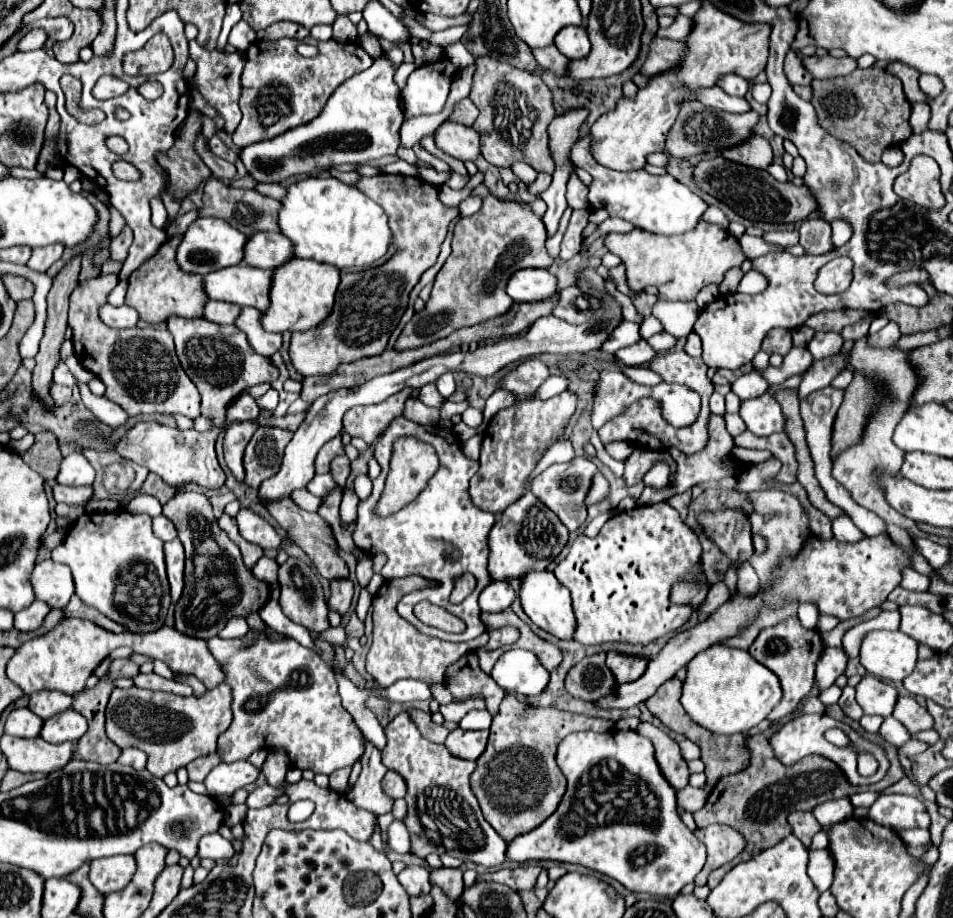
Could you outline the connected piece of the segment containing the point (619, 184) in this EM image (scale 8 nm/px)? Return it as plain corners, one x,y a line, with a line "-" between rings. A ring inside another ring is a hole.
582,138
572,148
572,160
578,168
584,168
592,174
590,184
590,208
604,208
610,216
618,216
626,222
632,222
636,228
656,232
656,234
682,234
694,228
698,220
704,216
708,204
686,184
678,182
670,174
652,176
648,172
614,172
600,166
590,156
590,140

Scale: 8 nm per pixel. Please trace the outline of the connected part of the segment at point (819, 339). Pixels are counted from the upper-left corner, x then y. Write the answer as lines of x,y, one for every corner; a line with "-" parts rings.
816,332
816,336
806,346
814,358
828,358
838,354
842,346
842,338
836,332

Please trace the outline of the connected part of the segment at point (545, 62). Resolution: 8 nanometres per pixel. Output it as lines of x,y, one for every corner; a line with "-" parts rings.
556,46
536,48
536,50
532,50
532,52
534,52
538,64
540,64
544,70
554,72
556,76
568,76
570,60
566,60
566,56
562,56
562,52
558,52

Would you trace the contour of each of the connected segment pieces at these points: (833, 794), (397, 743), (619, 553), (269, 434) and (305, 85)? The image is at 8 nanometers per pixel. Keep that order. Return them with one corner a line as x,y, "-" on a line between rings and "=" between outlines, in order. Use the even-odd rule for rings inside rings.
756,734
746,740
750,752
752,752
752,764
734,776
722,778
710,792
708,802
702,810
694,812
694,822
698,828
706,828
708,824
728,824
736,832
746,834
746,848
728,866
720,866
708,876
708,888
714,888
724,874
737,864
750,860
753,856
778,844
786,836
790,836
792,830
786,830
786,812
792,810
812,810
816,804
850,796
856,792
862,792
866,788
850,786
840,772
838,766
834,766
828,758
822,756
810,756
810,762
806,766
806,778
804,778
804,760
796,762
794,766
782,766
776,756
770,752
770,744
766,734
=
408,712
396,714
394,720
384,726
384,732
386,748
382,750
382,764
404,776
408,786
408,812
402,822
410,832
412,854
418,858
426,858
432,852
440,856
450,854
462,862
474,862
486,868
500,866
506,860
506,842
484,820
478,800
470,790
470,774
476,762
456,758
442,744
422,738
=
668,502
636,506
610,518
596,538
580,534
574,540
570,554
554,570
556,578
572,592
572,606
578,620
574,640
584,646
606,642
648,646
690,620
690,608
670,602
666,550
662,546
660,550
650,550
650,544
646,544
646,532
668,534
668,518
680,518
=
262,426
256,430
244,452
244,468
246,468
244,482
248,486
258,488
262,480
278,472
284,448
290,442
290,438
292,432
286,432
282,428
=
280,38
280,40
256,40
246,50
246,66
242,72
242,98
240,110
242,120
232,134
232,140
238,148
248,144
274,138
288,128
304,124
318,116
324,108
330,94
350,76
372,66
372,58
364,48
356,42
340,42
340,40
312,40
306,38
308,44
318,46
316,58
304,58
296,52
298,40

